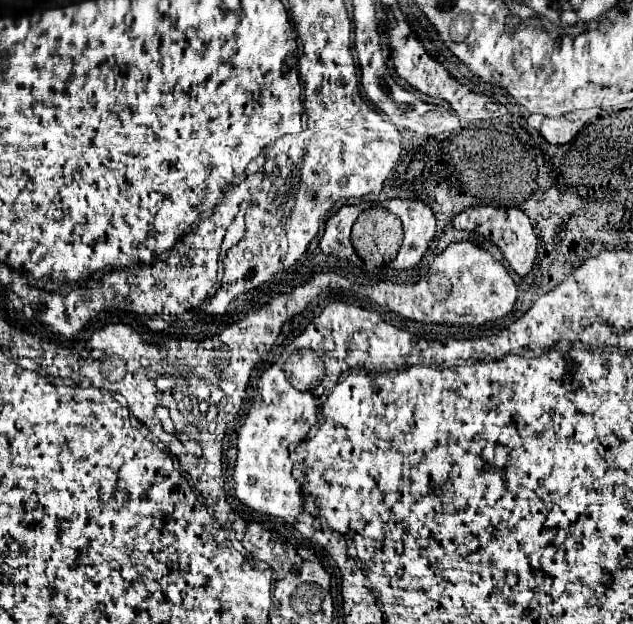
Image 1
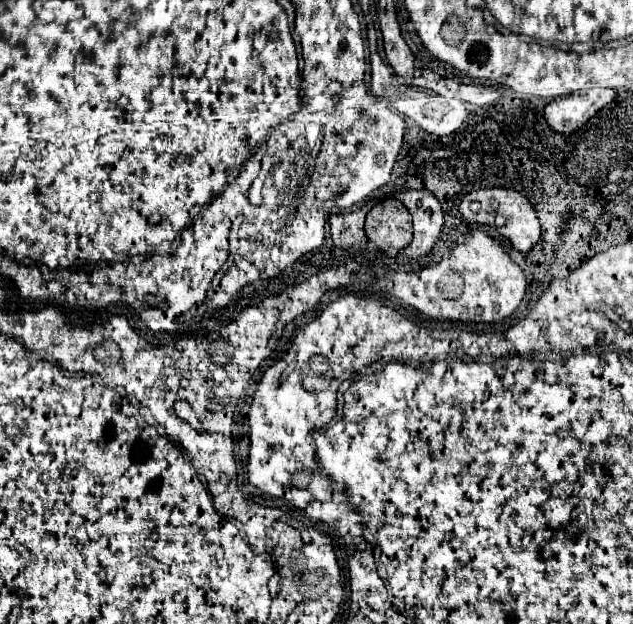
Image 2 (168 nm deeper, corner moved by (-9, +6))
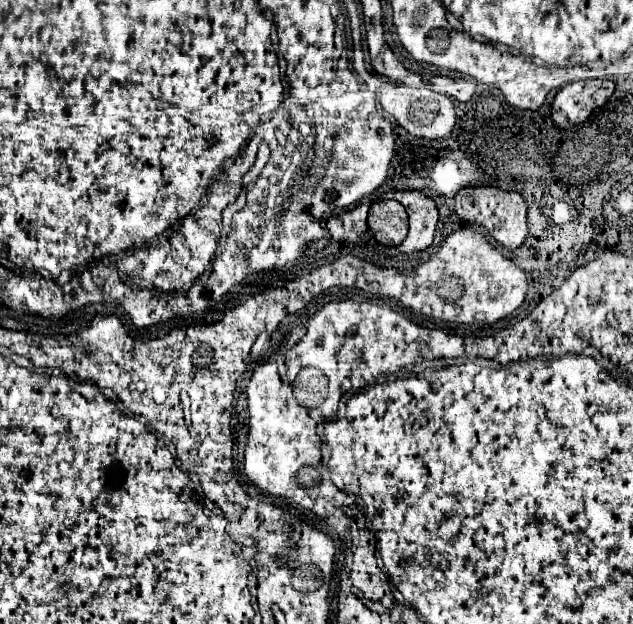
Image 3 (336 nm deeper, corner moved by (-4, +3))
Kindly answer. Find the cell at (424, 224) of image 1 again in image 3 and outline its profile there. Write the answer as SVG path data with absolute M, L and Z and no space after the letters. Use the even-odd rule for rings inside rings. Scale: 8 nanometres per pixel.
M418 190L392 192L390 198L398 200L406 208L406 214L410 218L410 232L406 240L398 246L398 250L406 254L426 250L432 244L436 224L438 224L438 210L434 200L430 200Z

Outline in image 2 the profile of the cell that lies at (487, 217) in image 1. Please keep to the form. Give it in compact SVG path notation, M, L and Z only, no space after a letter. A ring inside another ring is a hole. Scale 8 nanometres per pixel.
M475 189L471 193L467 193L461 201L461 213L463 217L469 221L469 223L481 223L481 225L493 225L497 215L505 217L505 225L499 227L499 233L503 237L507 237L511 241L511 245L521 251L521 253L527 253L533 249L533 245L539 241L539 235L541 235L541 227L539 227L539 221L537 221L537 215L535 215L535 209L533 205L529 203L529 199L513 189Z

